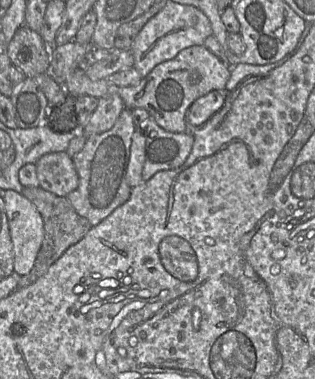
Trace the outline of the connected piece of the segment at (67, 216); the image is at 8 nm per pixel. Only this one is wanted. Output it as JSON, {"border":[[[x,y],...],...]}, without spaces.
{"border":[[[39,186],[25,187],[21,194],[35,205],[37,211],[42,216],[44,223],[44,239],[31,271],[21,277],[16,290],[36,282],[70,246],[79,242],[92,227],[86,218],[80,216],[75,211],[66,197],[57,196]]]}

